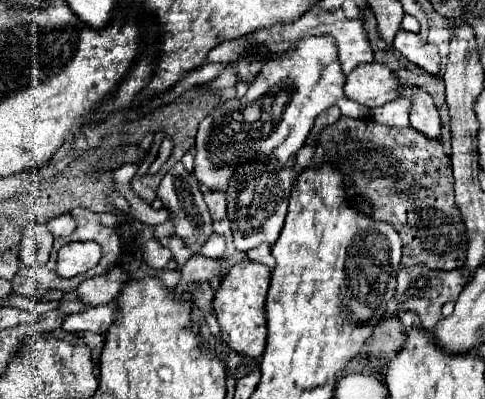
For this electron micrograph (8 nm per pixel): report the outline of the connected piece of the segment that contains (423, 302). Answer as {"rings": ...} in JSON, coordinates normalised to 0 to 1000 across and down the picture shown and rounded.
{"rings":[[[847,667],[847,672],[835,672],[819,687],[819,722],[814,722],[814,767],[823,782],[839,782],[839,777],[852,777],[864,797],[868,797],[868,812],[872,822],[885,822],[893,817],[893,807],[905,807],[909,797],[909,767],[926,752],[942,752],[946,732],[959,722],[967,697],[959,697],[959,682],[955,677],[885,677],[880,667]]]}

